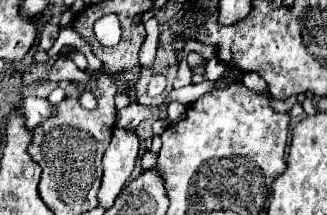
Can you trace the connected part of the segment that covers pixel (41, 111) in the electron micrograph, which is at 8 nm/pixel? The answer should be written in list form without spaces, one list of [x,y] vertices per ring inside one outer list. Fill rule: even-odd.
[[[29,95],[23,99],[23,109],[25,109],[25,119],[29,129],[39,127],[43,121],[53,117],[53,111],[55,111],[55,107],[47,99],[41,99],[35,95]]]

